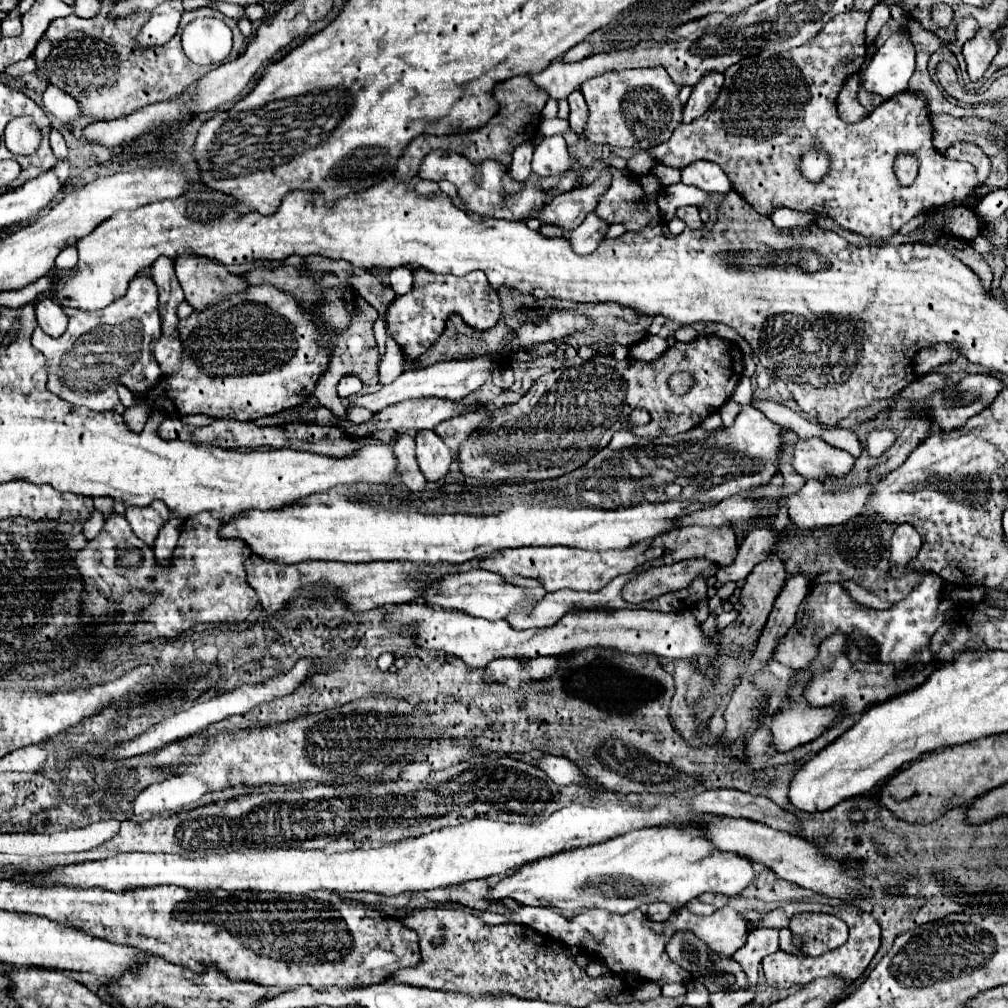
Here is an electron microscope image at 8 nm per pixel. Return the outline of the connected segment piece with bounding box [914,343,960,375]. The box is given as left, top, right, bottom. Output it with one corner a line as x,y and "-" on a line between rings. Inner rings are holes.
940,343
938,347
932,349
924,349
914,357
914,371
918,375
926,375
932,368
941,364
955,361
960,356
960,349
954,345
946,345

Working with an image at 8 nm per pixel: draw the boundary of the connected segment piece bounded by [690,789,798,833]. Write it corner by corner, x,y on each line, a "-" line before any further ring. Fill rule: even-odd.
710,789
690,801
694,811
714,811
722,815
742,815
748,819
758,819
778,831
796,833
796,815
786,813
776,803
760,795
748,795
734,789

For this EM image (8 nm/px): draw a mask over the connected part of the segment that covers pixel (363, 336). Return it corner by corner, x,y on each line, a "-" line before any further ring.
346,289
344,291
346,295
346,309
350,311
352,315
352,323
350,327
338,335
330,345
334,347
334,355
330,357
330,365
326,369
326,373
320,377
316,389
314,389
314,395
318,397
318,401
330,409
335,416
346,420
346,407
342,403
342,399
337,394
338,381
344,377
344,375
358,375
362,379
362,383
368,383
368,385
376,385
378,383
378,343
374,339
374,331
372,331
372,325
374,321
378,319
378,313
372,305
368,305
356,291
350,291

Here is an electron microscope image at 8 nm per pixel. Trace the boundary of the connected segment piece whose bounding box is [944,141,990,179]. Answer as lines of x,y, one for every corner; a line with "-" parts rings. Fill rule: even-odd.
964,141
962,143
954,143
952,147
946,149
944,155
950,157
950,159
956,159
956,161
968,161
968,163
972,163
976,167
980,179
988,177
988,173
990,173
990,157
984,155
984,151
978,149
972,143
964,143

